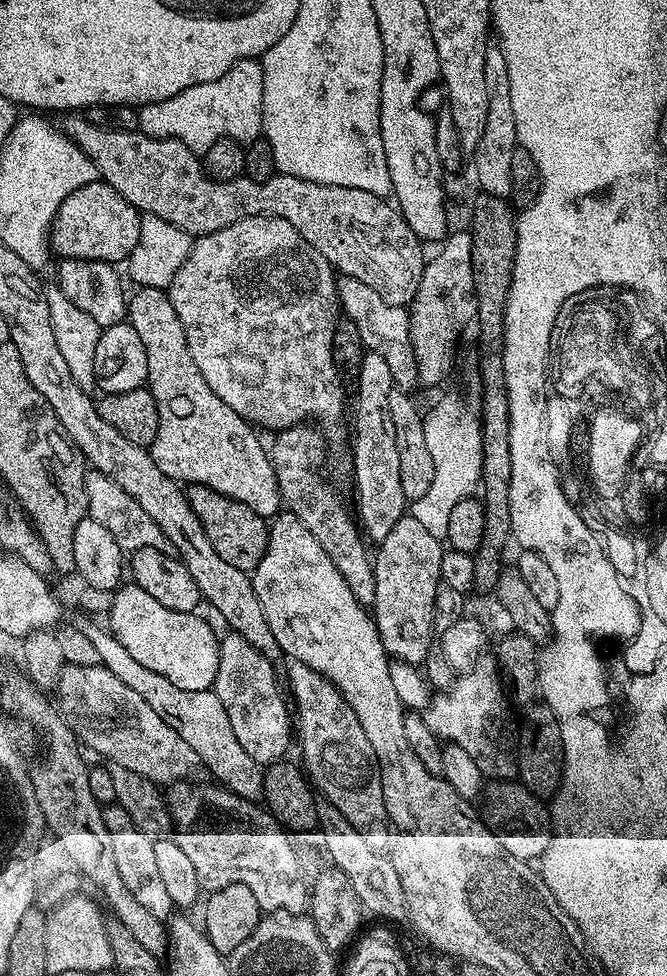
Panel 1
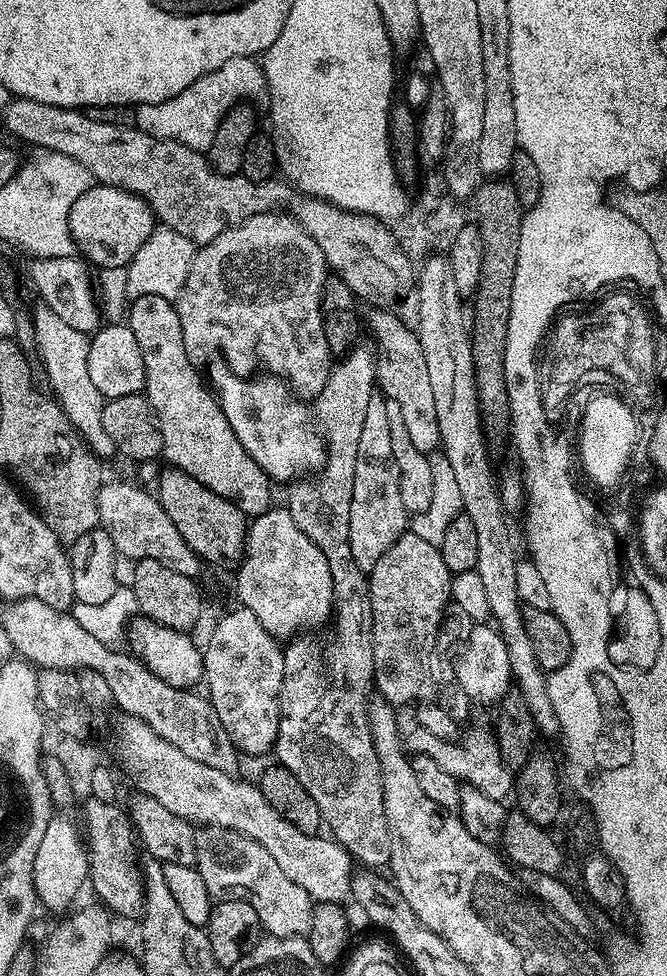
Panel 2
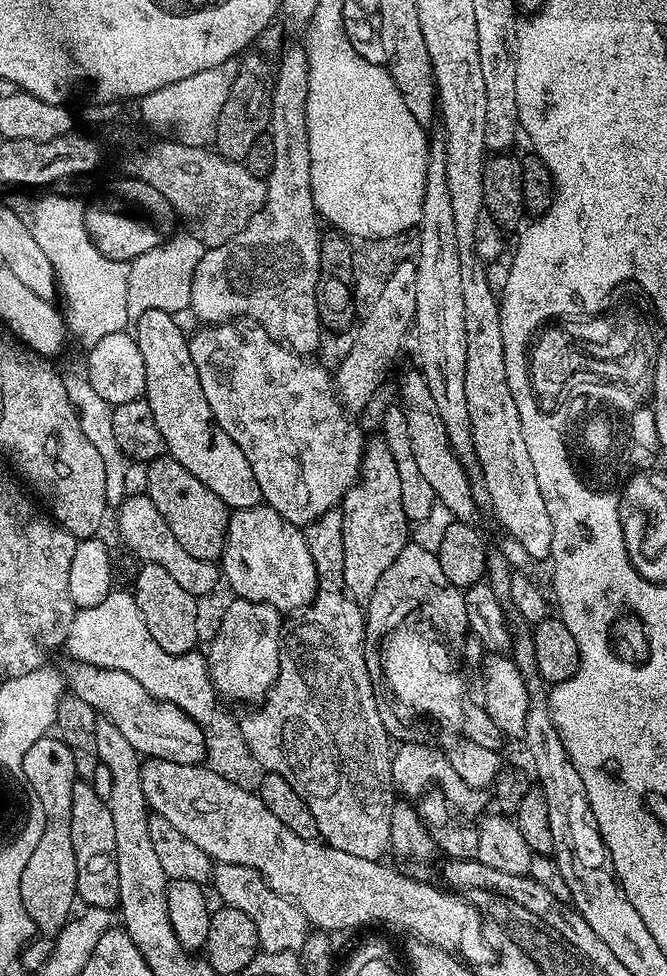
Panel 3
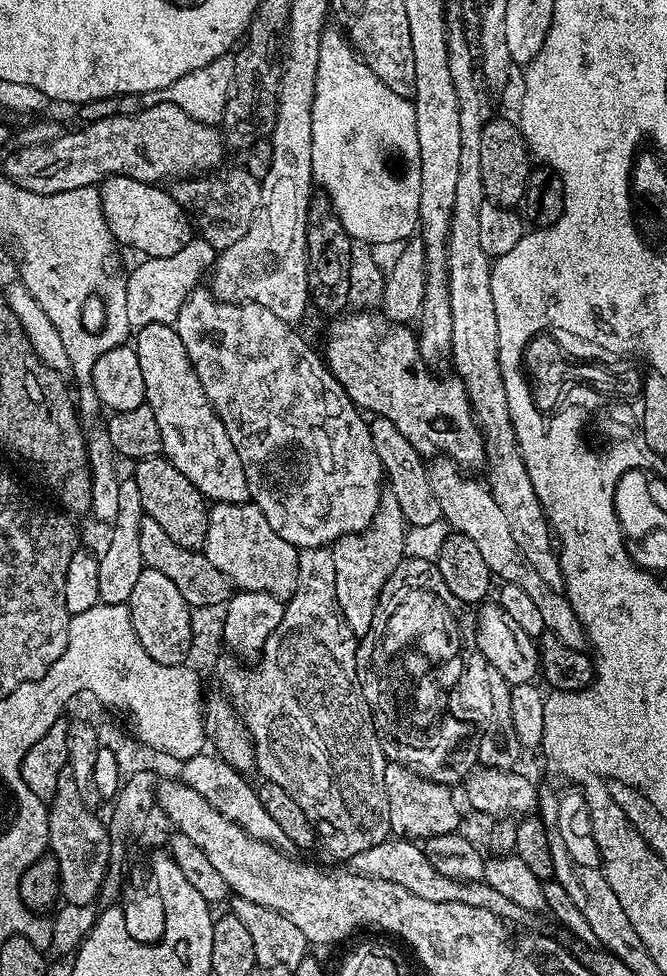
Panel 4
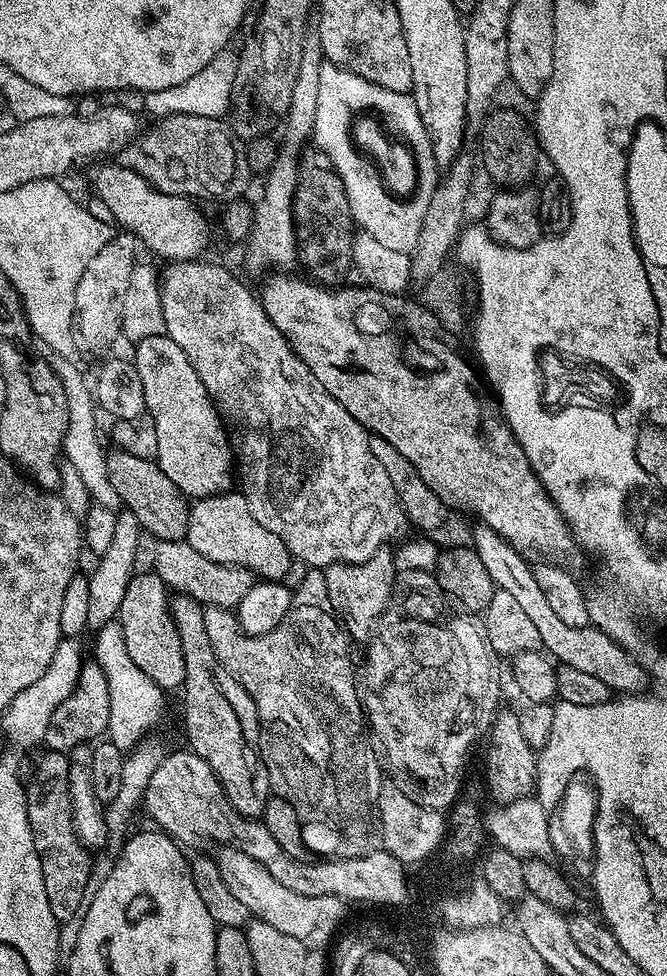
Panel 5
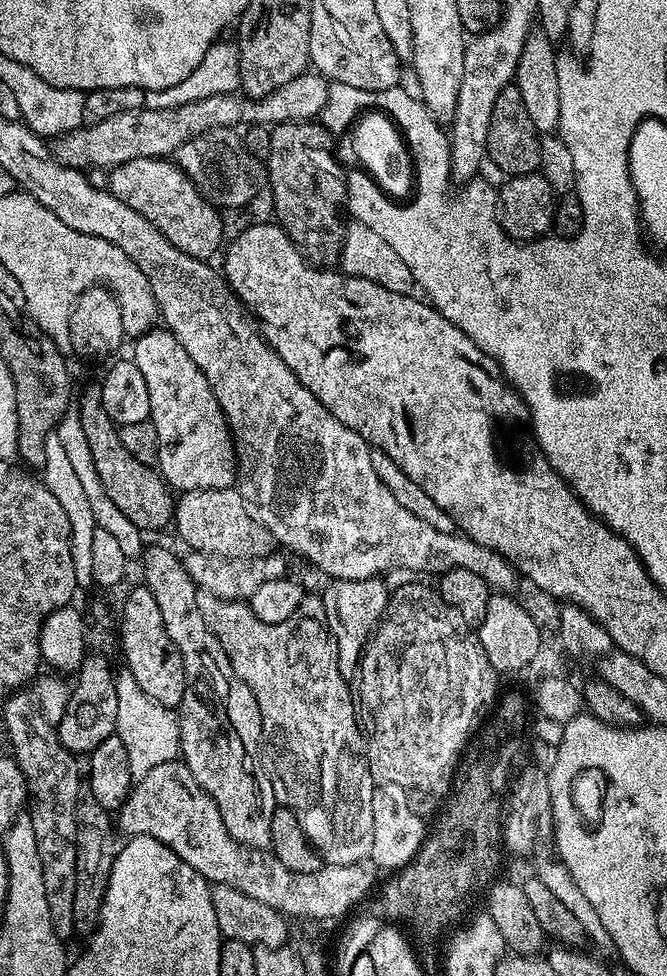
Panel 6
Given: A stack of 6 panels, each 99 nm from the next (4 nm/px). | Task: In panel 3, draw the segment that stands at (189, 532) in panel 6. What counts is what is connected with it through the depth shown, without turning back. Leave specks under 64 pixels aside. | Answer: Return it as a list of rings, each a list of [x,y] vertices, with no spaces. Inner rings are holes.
[[[261,502],[252,508],[237,508],[228,517],[224,553],[218,561],[223,579],[242,600],[257,600],[274,606],[281,614],[296,614],[311,604],[316,596],[316,571],[310,558],[310,546],[306,546],[303,531],[297,525],[286,522],[280,514]]]

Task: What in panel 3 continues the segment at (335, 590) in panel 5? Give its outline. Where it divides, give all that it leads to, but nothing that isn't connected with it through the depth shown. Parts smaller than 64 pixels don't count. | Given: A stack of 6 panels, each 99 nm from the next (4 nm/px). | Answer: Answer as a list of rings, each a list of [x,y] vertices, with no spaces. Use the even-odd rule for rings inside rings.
[[[383,435],[369,439],[364,446],[360,463],[360,478],[352,489],[344,495],[342,501],[344,525],[342,526],[342,578],[346,578],[346,590],[358,602],[366,602],[374,593],[374,588],[382,574],[389,569],[398,554],[410,543],[410,522],[406,510],[402,510],[402,481],[398,479],[398,466],[394,463],[394,454],[390,454],[388,443]]]

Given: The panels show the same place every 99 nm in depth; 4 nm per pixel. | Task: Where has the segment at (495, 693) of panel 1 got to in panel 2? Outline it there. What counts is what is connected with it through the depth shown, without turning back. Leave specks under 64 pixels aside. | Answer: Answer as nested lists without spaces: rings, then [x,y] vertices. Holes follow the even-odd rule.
[[[423,730],[407,733],[406,748],[409,753],[417,756],[429,756],[446,770],[455,780],[463,782],[465,785],[482,790],[490,798],[504,802],[513,795],[514,792],[514,772],[503,764],[499,754],[499,746],[496,744],[496,737],[491,731],[480,732],[477,736],[468,736],[464,740],[464,745],[460,742],[443,740],[434,734]]]

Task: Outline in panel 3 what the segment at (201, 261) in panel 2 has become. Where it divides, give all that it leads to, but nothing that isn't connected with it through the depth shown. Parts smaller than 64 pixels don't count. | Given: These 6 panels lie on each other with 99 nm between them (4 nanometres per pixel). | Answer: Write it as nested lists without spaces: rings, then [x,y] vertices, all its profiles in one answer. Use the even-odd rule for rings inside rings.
[[[296,46],[292,48],[289,52],[284,52],[280,56],[280,65],[277,63],[274,68],[274,87],[272,89],[272,123],[270,125],[270,135],[272,141],[274,142],[274,170],[266,178],[266,183],[268,185],[268,193],[266,194],[266,202],[264,205],[255,212],[255,214],[250,218],[250,222],[246,222],[246,226],[242,230],[238,230],[238,234],[234,234],[234,238],[230,238],[226,242],[222,242],[222,246],[214,246],[205,250],[202,254],[202,262],[198,262],[198,270],[194,270],[194,282],[190,286],[190,312],[200,319],[200,322],[232,322],[237,318],[236,316],[249,316],[249,321],[255,322],[259,327],[264,328],[272,335],[278,343],[283,344],[285,348],[291,348],[293,352],[299,352],[301,354],[312,354],[312,351],[320,344],[320,332],[322,333],[322,325],[320,322],[320,315],[318,314],[318,302],[316,301],[316,283],[318,282],[318,258],[320,257],[320,237],[322,235],[321,225],[318,223],[318,217],[316,214],[316,207],[314,206],[314,198],[312,197],[312,191],[310,190],[310,146],[308,145],[308,131],[306,130],[306,94],[308,93],[308,59],[304,53],[303,47]]]

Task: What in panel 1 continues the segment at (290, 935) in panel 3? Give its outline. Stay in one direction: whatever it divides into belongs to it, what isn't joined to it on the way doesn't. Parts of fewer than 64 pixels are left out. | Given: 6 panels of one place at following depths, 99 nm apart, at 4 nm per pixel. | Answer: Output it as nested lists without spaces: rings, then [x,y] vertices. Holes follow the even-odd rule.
[[[192,783],[171,785],[166,799],[175,835],[180,835],[177,837],[182,851],[198,870],[201,889],[217,892],[231,884],[250,886],[265,913],[303,913],[310,904],[310,884],[300,873],[289,833],[259,803],[244,800],[215,783]]]

